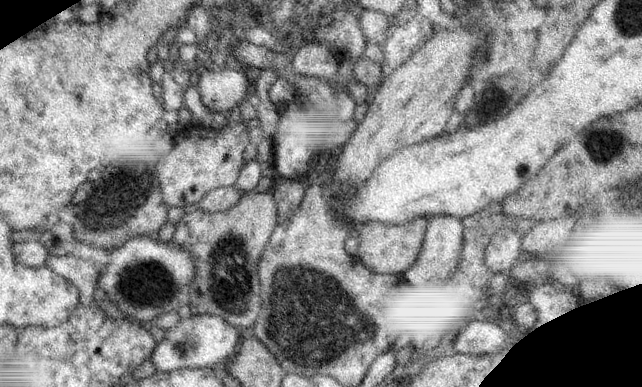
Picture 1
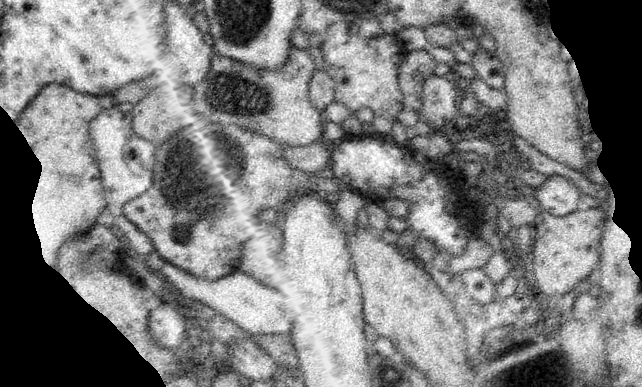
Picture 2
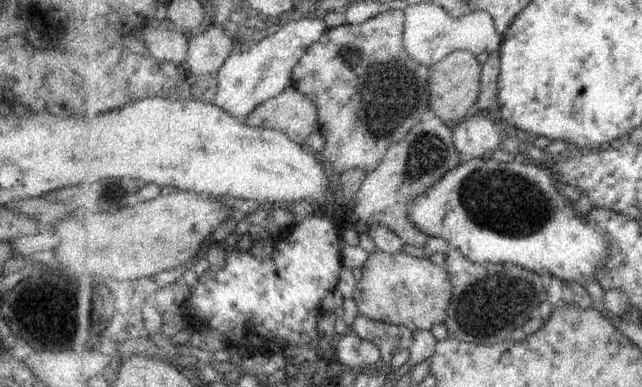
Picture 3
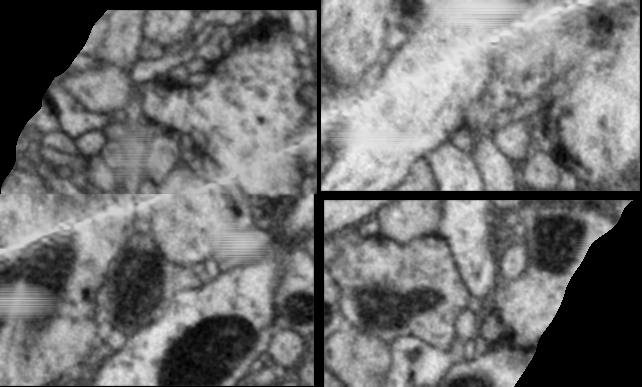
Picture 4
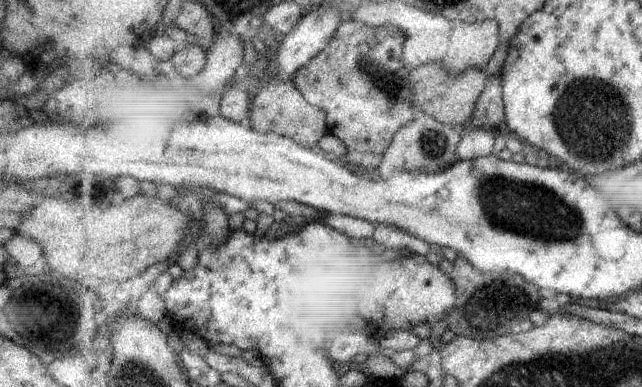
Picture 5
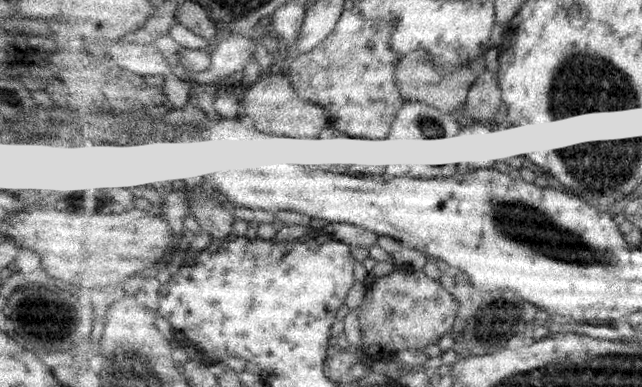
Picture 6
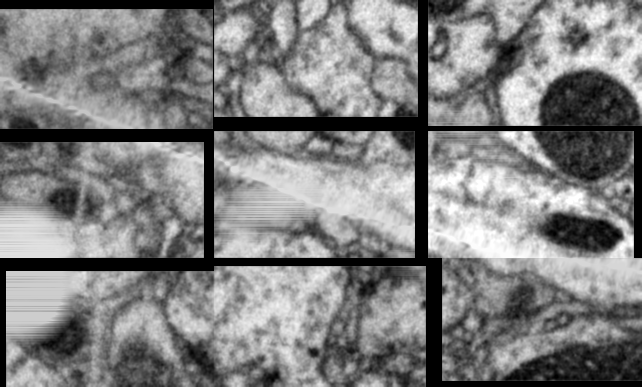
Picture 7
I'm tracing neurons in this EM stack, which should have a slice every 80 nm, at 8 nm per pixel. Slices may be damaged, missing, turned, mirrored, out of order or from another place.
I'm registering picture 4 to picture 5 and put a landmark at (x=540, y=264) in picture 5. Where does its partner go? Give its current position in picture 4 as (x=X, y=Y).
(x=146, y=343)

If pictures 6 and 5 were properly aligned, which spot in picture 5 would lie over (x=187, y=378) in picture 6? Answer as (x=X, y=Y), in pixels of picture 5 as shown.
(x=189, y=374)

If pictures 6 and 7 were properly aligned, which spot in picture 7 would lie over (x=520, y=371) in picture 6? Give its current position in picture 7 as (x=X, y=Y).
(x=541, y=355)

